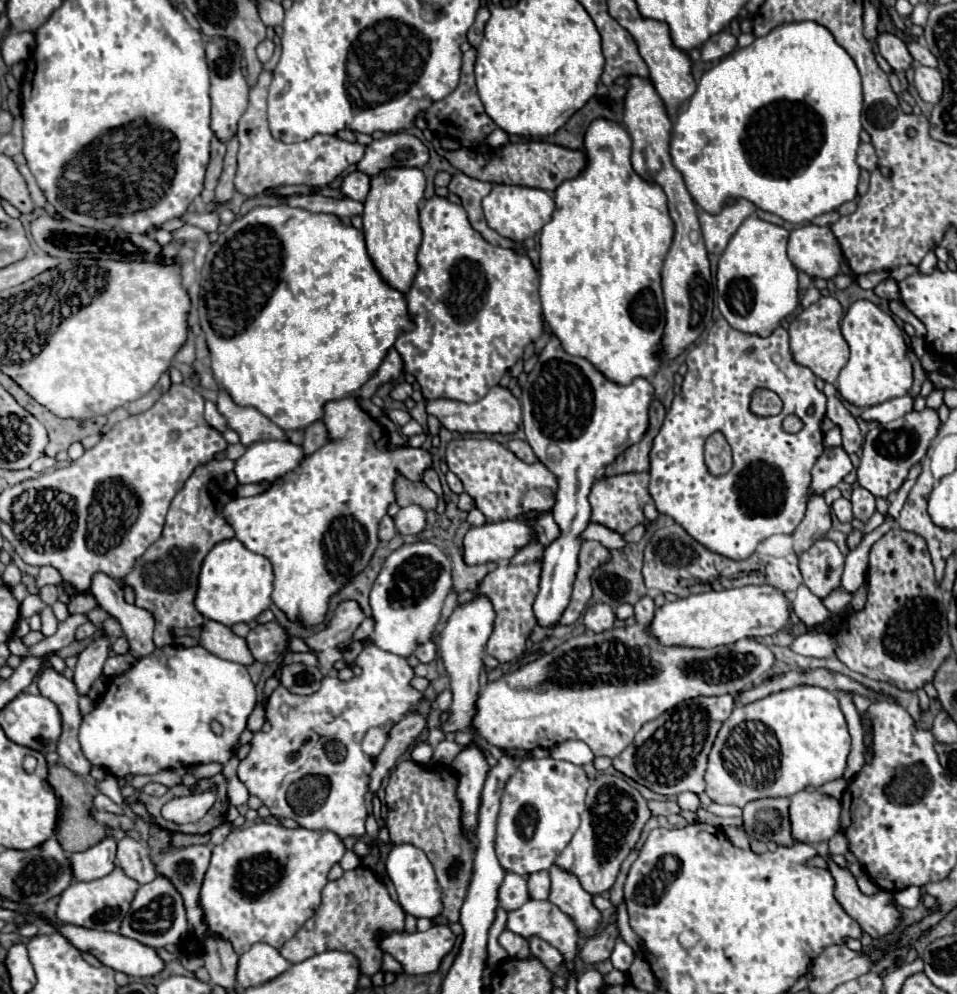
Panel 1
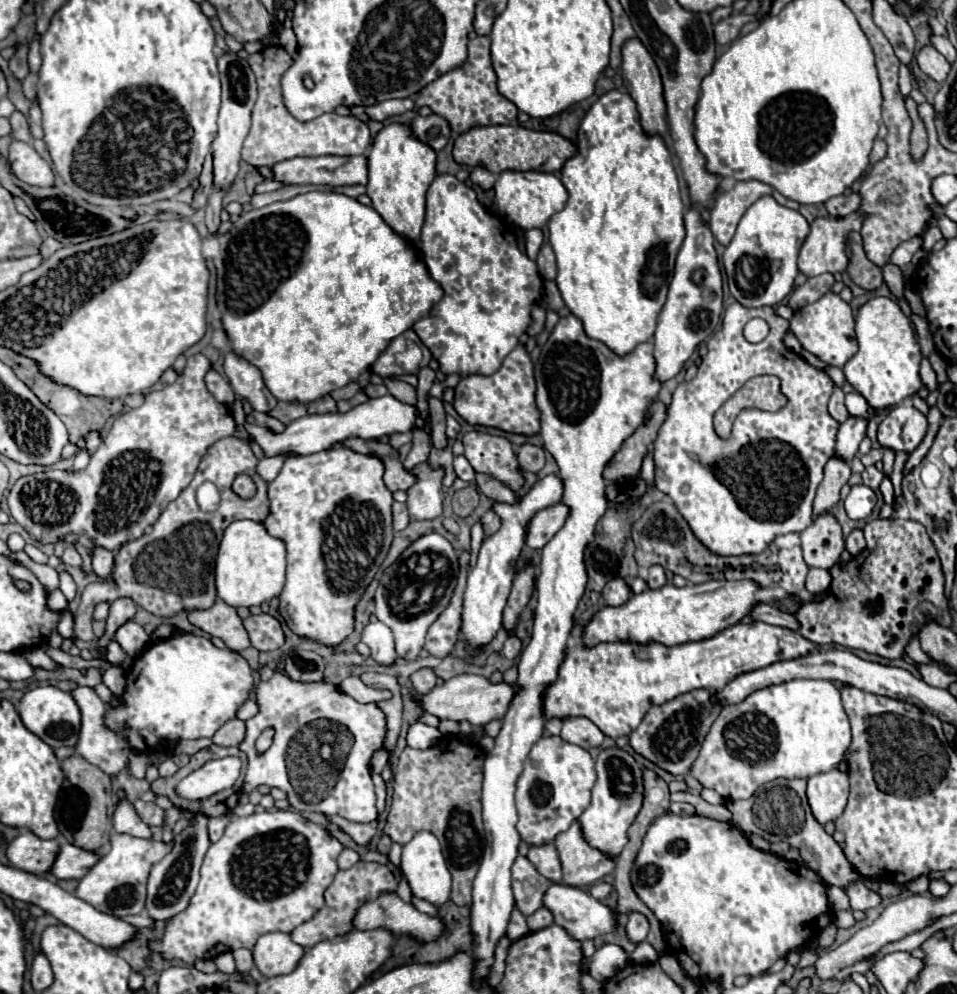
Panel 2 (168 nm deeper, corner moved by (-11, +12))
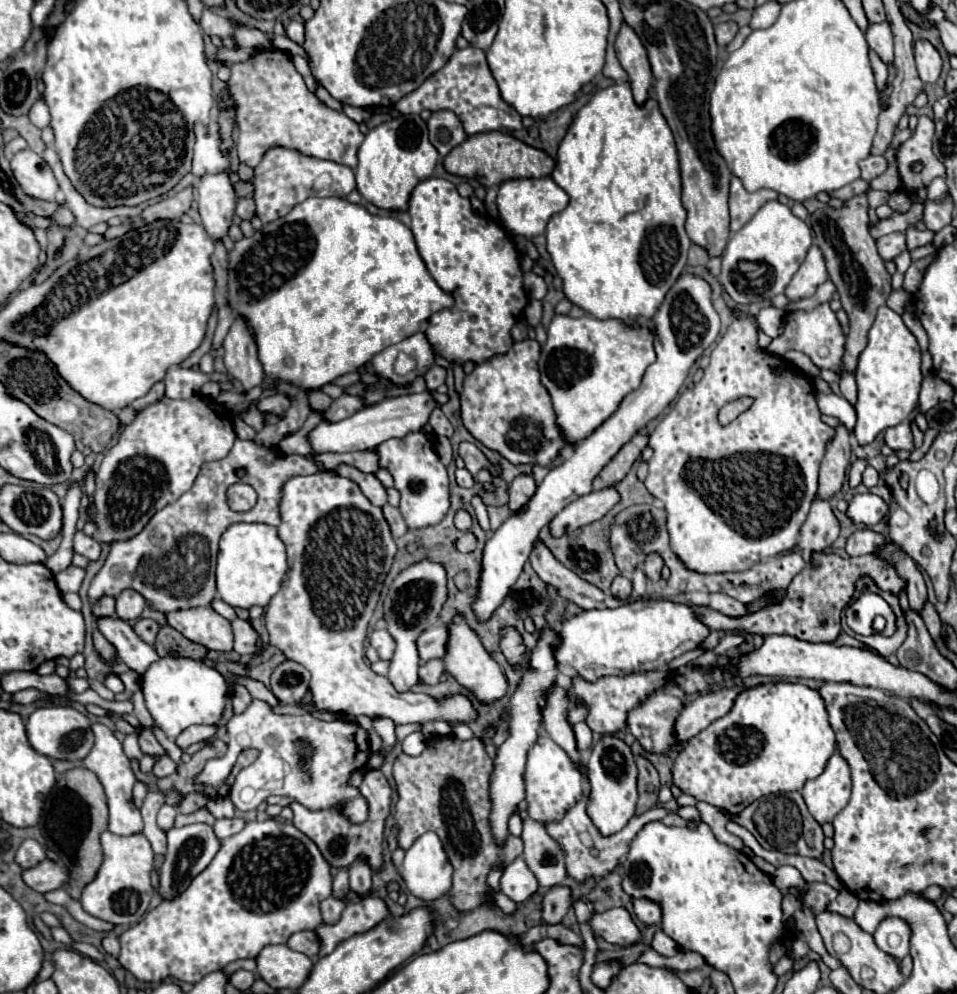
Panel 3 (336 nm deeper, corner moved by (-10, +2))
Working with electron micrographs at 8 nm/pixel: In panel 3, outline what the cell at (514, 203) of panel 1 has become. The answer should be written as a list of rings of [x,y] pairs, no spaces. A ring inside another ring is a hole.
[[[551,176],[545,178],[525,178],[525,180],[505,180],[499,186],[497,194],[497,208],[499,218],[505,226],[505,230],[511,236],[523,236],[527,240],[539,236],[545,232],[545,226],[549,218],[557,212],[561,212],[569,204],[569,196],[563,188],[559,188]]]

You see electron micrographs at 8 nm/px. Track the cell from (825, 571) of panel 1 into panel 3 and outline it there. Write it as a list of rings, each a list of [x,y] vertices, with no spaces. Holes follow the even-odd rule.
[[[815,498],[811,504],[811,512],[801,526],[801,538],[799,538],[799,550],[805,558],[805,562],[811,562],[811,556],[815,552],[825,552],[839,536],[839,522],[829,506],[829,502]]]

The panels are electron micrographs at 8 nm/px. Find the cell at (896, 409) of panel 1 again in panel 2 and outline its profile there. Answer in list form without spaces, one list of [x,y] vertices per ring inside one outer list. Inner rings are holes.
[[[850,392],[846,394],[846,408],[852,416],[862,416],[862,418],[870,418],[874,416],[872,408],[866,404],[866,400],[858,394],[858,392]]]

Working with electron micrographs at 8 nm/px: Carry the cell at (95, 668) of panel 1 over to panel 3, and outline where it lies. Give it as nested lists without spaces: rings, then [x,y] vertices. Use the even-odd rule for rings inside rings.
[[[125,590],[121,592],[121,596],[117,596],[117,610],[115,610],[115,618],[119,620],[125,620],[125,622],[131,622],[131,620],[137,620],[143,612],[143,608],[147,606],[147,602],[143,600],[141,594],[133,592],[133,590]]]

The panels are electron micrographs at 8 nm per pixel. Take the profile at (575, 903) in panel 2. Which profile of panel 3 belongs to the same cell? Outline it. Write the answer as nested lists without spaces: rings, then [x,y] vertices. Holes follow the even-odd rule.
[[[611,908],[601,914],[595,912],[589,920],[589,926],[593,928],[595,936],[601,936],[603,940],[619,946],[635,944],[641,938],[639,928],[625,908]]]

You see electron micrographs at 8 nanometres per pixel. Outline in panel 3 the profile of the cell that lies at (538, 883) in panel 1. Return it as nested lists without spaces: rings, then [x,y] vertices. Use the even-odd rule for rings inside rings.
[[[521,812],[521,818],[523,818],[521,840],[525,844],[525,850],[523,850],[525,864],[535,874],[539,886],[545,886],[545,888],[559,886],[567,876],[563,850],[539,822],[533,822],[531,818],[527,818],[525,812]]]

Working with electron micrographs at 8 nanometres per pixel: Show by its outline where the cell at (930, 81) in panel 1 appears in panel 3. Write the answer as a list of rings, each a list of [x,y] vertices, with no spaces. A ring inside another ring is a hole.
[[[927,40],[915,42],[913,48],[915,48],[915,62],[917,62],[919,78],[923,82],[937,82],[937,78],[941,74],[941,56],[939,56],[939,52]]]

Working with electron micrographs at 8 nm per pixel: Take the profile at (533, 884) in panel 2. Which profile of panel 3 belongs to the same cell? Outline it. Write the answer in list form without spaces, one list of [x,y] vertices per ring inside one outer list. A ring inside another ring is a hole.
[[[515,858],[503,872],[501,878],[501,892],[509,896],[513,902],[525,902],[537,892],[539,884],[533,872],[521,858]]]

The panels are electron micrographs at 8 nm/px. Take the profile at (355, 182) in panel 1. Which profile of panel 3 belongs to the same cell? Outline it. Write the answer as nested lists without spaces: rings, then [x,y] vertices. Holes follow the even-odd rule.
[[[271,148],[263,162],[255,168],[255,204],[257,204],[257,216],[261,218],[261,222],[271,222],[277,220],[285,214],[289,214],[289,210],[293,210],[293,206],[297,206],[299,202],[311,198],[311,196],[339,196],[345,198],[347,194],[351,194],[357,184],[355,184],[355,172],[349,166],[331,162],[331,160],[319,160],[319,158],[309,158],[303,156],[295,150],[287,150],[287,148]]]

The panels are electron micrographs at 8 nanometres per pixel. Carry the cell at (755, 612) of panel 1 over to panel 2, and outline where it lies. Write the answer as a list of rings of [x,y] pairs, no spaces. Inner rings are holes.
[[[712,580],[706,584],[686,584],[684,588],[664,584],[662,588],[656,590],[632,594],[630,600],[618,608],[614,606],[600,608],[584,626],[582,642],[586,648],[592,648],[600,642],[632,642],[642,646],[658,642],[664,646],[676,646],[694,640],[704,640],[716,636],[728,626],[738,624],[756,604],[754,600],[756,590],[758,586],[750,584],[750,580],[740,582]]]

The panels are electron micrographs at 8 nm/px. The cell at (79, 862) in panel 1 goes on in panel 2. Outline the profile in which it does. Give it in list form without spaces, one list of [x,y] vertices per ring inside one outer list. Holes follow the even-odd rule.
[[[60,838],[58,842],[60,842],[60,850],[50,868],[50,874],[56,880],[72,880],[72,878],[80,880],[94,866],[94,860],[98,860],[98,854],[86,852],[86,850],[66,842],[64,838]]]

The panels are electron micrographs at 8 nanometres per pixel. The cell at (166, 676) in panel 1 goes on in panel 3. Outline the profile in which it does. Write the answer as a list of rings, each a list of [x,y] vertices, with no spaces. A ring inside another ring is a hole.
[[[169,654],[153,662],[153,666],[149,666],[149,670],[141,676],[141,692],[145,696],[145,706],[151,712],[155,724],[167,734],[167,738],[175,740],[185,728],[193,724],[207,726],[207,724],[217,724],[223,718],[223,710],[225,710],[227,694],[229,694],[229,682],[225,680],[223,674],[219,674],[213,666],[207,666],[203,660]]]

